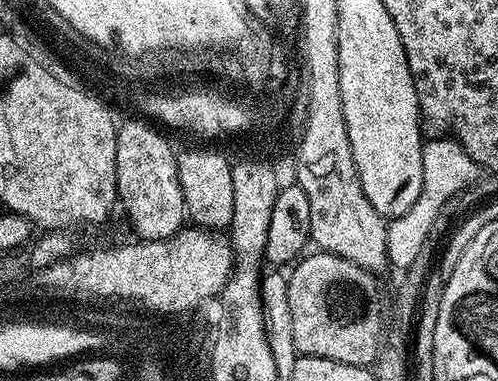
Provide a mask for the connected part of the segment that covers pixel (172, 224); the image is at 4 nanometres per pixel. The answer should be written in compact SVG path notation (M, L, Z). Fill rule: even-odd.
M147 120L127 122L118 127L117 188L121 210L127 213L138 237L146 241L161 241L173 236L185 226L183 193L177 176L177 150L174 150L156 127Z

